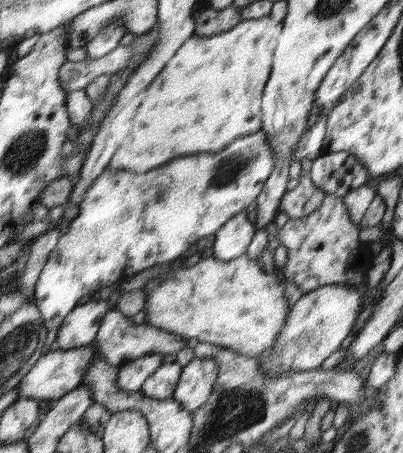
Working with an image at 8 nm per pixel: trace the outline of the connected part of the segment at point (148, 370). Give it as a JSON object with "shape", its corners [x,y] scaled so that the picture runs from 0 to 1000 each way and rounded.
{"shape":[[[402,779],[362,781],[308,804],[295,810],[290,857],[318,868],[345,863],[402,804]]]}

